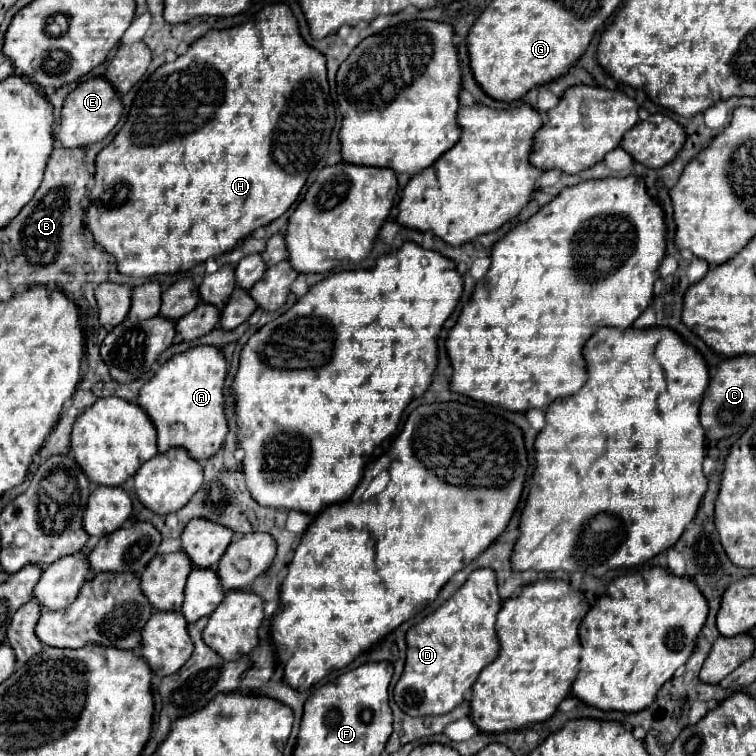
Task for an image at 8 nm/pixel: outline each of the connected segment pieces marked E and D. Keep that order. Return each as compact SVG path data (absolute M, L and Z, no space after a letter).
M103 76L89 78L81 82L73 92L69 92L69 96L65 98L65 104L61 110L61 124L57 128L55 138L65 148L79 148L93 142L101 142L119 122L121 114L123 114L123 102L119 92L111 86L111 82L107 82L107 78Z
M491 568L473 570L467 582L423 622L407 632L407 664L399 678L393 698L409 716L447 714L471 692L477 674L499 654L495 630L501 598L497 578Z

